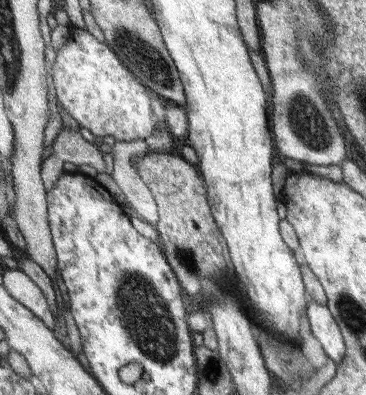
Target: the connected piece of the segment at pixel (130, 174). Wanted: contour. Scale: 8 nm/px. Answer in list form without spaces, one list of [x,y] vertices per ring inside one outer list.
[[[143,139],[115,140],[110,152],[112,155],[111,178],[118,185],[121,195],[124,195],[123,199],[129,203],[131,209],[154,227],[157,222],[157,205],[146,184],[139,179],[135,167],[138,156],[149,151]]]

